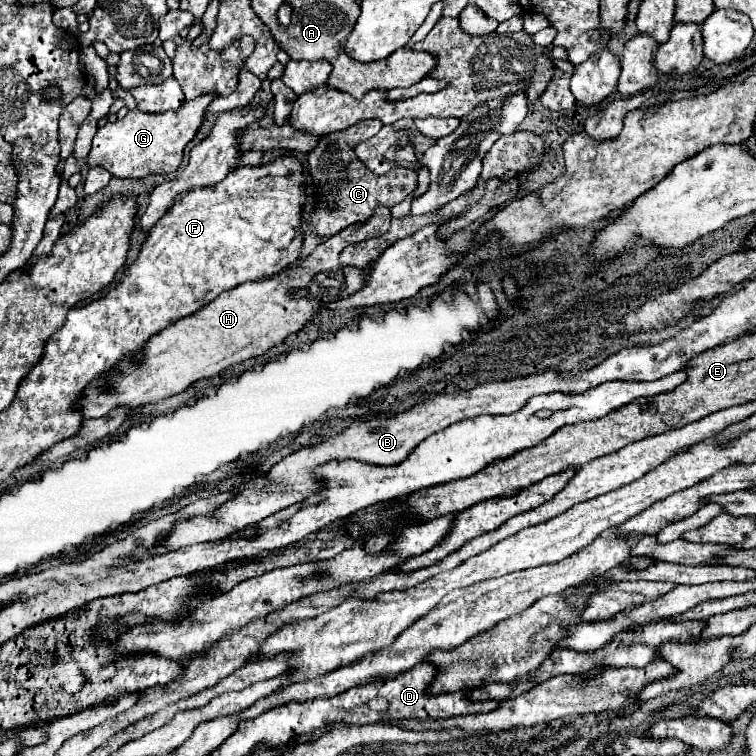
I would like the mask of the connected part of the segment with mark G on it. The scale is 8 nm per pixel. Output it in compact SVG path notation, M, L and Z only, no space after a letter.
M202 95L194 101L184 101L178 111L166 111L162 115L146 115L142 111L130 111L124 119L106 123L92 139L88 153L88 167L104 167L120 179L140 179L150 173L172 173L182 161L182 151L190 143L202 123L202 115L214 95Z

